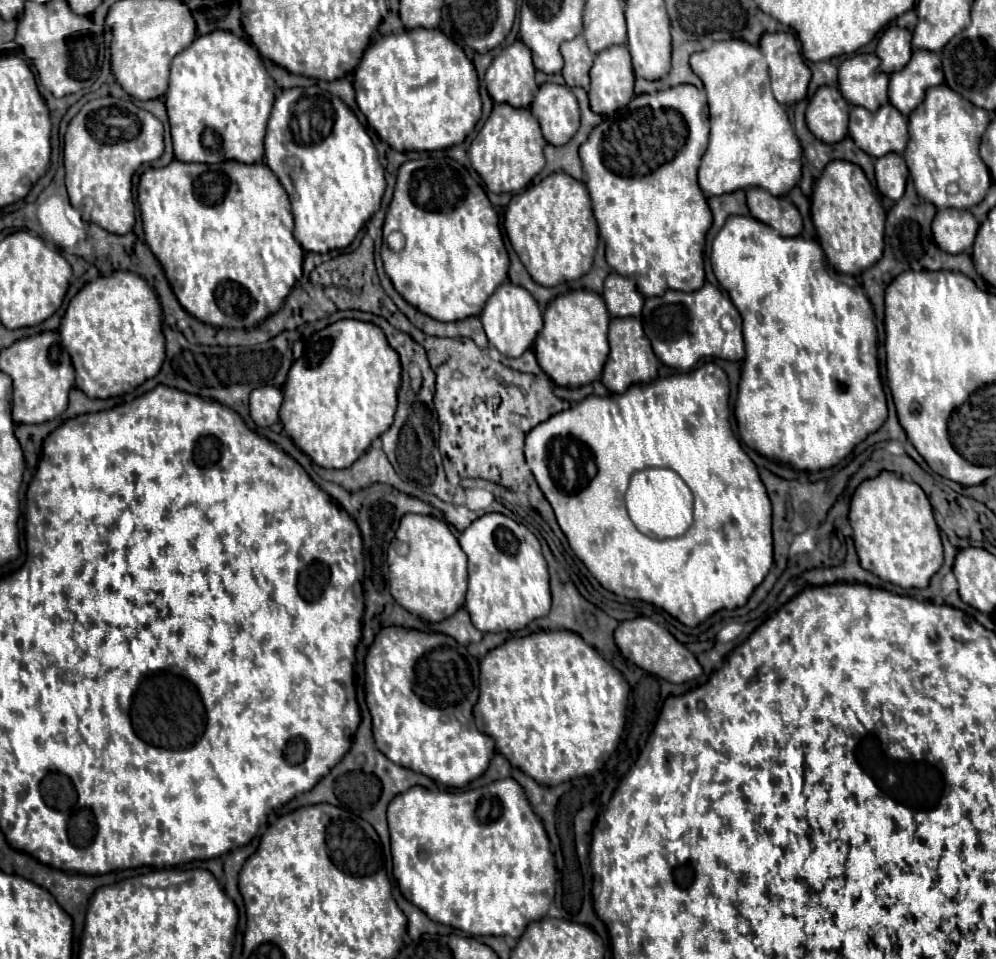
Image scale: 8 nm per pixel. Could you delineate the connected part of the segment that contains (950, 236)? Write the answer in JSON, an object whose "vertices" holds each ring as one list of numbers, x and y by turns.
{"vertices":[[940,209,932,223,932,237,942,251,958,255,972,247,978,227,980,223,970,211]]}

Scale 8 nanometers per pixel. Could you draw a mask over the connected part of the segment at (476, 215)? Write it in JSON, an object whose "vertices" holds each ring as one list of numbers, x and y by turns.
{"vertices":[[444,153,440,157,406,161,400,167,394,197,385,216,384,239,392,231,404,233,406,247,400,253,392,253,384,243,382,261,384,261,386,275,390,277,396,291,412,307,416,307,420,313,436,321,460,321,466,317,480,315,488,297,508,277,510,259,506,255,504,241,500,235,497,212,488,201,484,189,474,179,470,179,470,173,466,171,466,167,458,165,454,159,450,159]]}

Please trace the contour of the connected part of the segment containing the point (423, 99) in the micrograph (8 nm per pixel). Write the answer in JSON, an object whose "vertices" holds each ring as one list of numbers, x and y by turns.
{"vertices":[[410,29,400,35,376,39,368,51,364,51,360,67,356,67,354,89,358,107,366,115,368,125,380,135,384,143,396,151,448,149,462,143,480,119,482,103,474,65,462,47,458,47,438,29]]}

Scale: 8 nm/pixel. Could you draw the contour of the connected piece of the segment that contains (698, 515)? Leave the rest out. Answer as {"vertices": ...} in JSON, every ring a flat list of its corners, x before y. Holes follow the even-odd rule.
{"vertices":[[704,363,698,369,692,369,690,373,676,373,664,379,656,379,648,385,632,385,624,395,606,395,606,397,598,397,598,395,590,395,584,401,580,401,578,405,570,407,568,411,562,411,560,415,550,417,548,421,536,425,528,435,526,435,526,461,540,485,540,489,544,491,546,499,550,501,558,525,564,531,572,551,576,553,576,557,590,569,590,573,600,581,600,585,620,597,628,597,628,599,638,599,638,601,646,601,652,603,664,611,668,611,674,619,678,619,680,623,684,623,686,627,696,627,700,625,704,619,708,619,712,613,720,611,720,609,736,609,742,607,748,597,752,595,752,591,762,583,762,579,766,577,766,573,772,567,772,508,770,499,764,491,764,485,758,477,758,469,752,463,752,459,744,453,744,449,740,447,738,439,732,433,732,425,730,425,730,407,728,407,728,377,726,373,716,365,716,363],[648,467,668,467,672,471,676,471,686,485,692,489,694,493,694,525,686,531,686,535,678,537,678,539,650,539,646,535,642,535,634,523,628,517,626,505,624,505,624,493,628,487,628,481,632,477,632,473,648,469]]}

